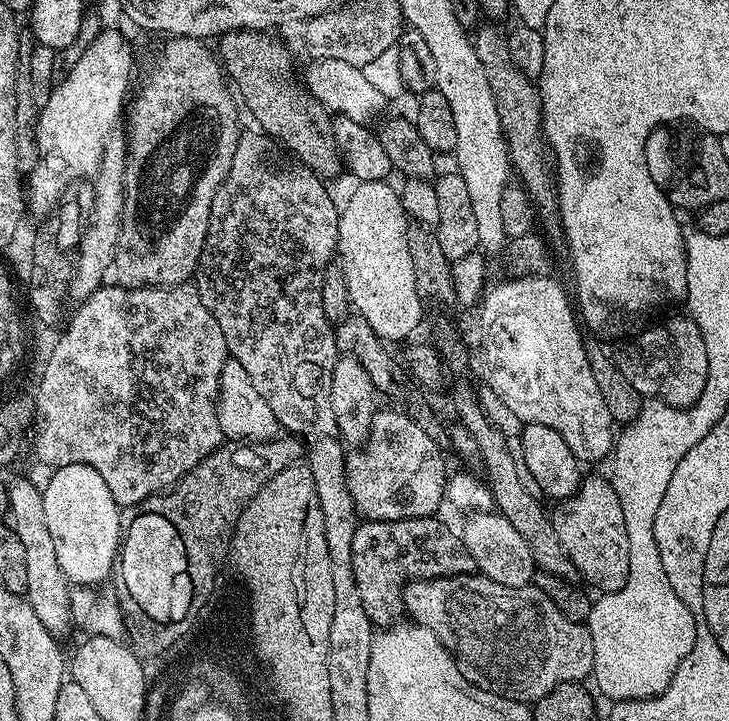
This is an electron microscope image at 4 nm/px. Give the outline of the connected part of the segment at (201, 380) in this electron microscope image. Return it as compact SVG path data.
M191 283L169 284L158 288L108 287L102 286L94 290L94 294L79 301L77 308L80 309L73 314L68 329L53 346L52 353L49 354L48 361L40 372L40 385L36 388L36 400L34 399L34 427L30 432L30 444L32 440L32 448L36 451L37 458L48 467L48 470L70 466L71 463L82 463L93 467L109 486L114 502L117 503L139 500L141 496L152 492L152 489L176 483L176 476L179 476L184 468L194 469L194 466L198 466L203 459L221 446L222 433L216 406L220 395L220 371L230 357L226 338L222 334L222 326L218 326L218 322L214 322L214 314L210 314L210 310L202 306L202 298Z

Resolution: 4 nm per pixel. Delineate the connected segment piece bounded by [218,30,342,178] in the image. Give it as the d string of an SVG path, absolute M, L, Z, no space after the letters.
M241 30L239 32L225 32L223 36L219 37L218 59L227 79L234 85L238 96L238 91L240 91L241 97L239 96L239 99L242 104L242 99L244 99L249 114L260 123L257 124L259 131L267 132L277 144L283 146L287 151L289 148L296 155L293 157L304 167L315 172L317 176L321 178L336 176L342 172L342 161L334 142L333 113L318 103L308 93L307 88L302 86L297 77L296 80L292 77L292 56L288 53L287 46L278 37L272 35L276 34L268 30Z

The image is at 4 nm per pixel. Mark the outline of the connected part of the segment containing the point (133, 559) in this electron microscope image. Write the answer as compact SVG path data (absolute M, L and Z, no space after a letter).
M158 516L140 518L128 536L126 554L118 554L118 574L122 580L123 591L136 605L160 604L160 596L168 596L172 584L172 572L184 570L184 552L176 532Z

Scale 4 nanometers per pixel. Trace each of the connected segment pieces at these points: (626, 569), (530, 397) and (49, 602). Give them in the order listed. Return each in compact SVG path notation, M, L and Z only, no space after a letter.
M585 475L580 481L580 488L567 500L555 505L556 513L551 513L553 528L562 544L562 549L579 570L581 577L589 580L601 593L617 592L626 586L630 574L630 542L626 539L626 518L622 518L622 505L618 503L618 494L614 494L611 479Z
M517 275L509 279L493 288L491 285L484 294L482 307L479 309L480 352L484 355L486 384L514 410L524 424L541 424L550 426L550 430L558 430L558 434L566 438L566 446L574 450L577 460L600 460L604 455L605 459L614 448L614 421L610 406L606 406L602 398L602 390L598 390L594 370L588 361L586 340L585 337L580 337L581 325L578 323L569 289L567 292L558 281L552 280L551 275Z
M16 480L8 488L8 508L12 511L11 527L16 529L18 538L22 538L22 547L26 550L26 598L34 606L34 614L42 621L42 626L53 636L60 638L69 627L73 627L72 593L68 580L60 568L53 539L46 528L43 494L28 480Z

